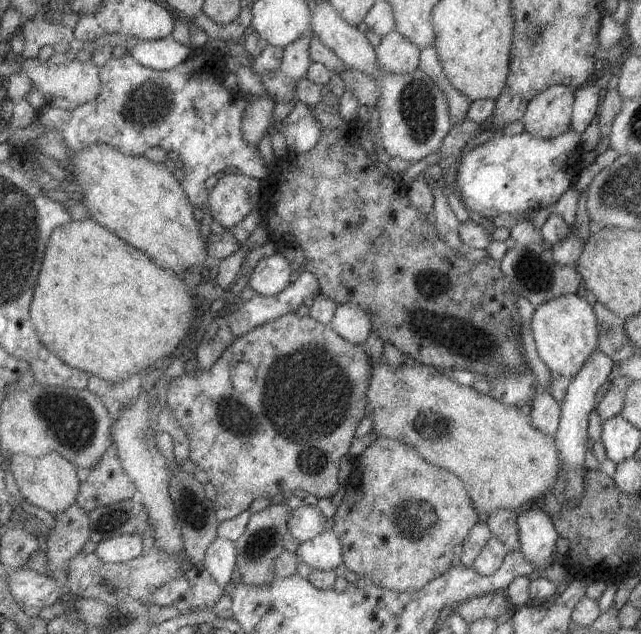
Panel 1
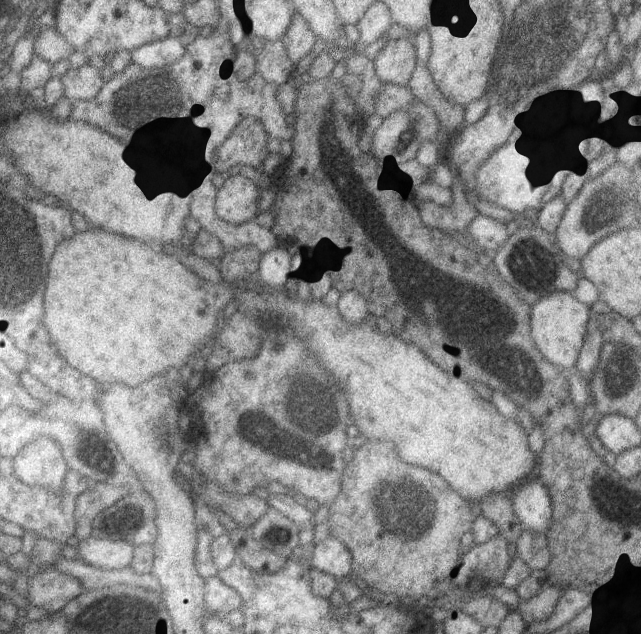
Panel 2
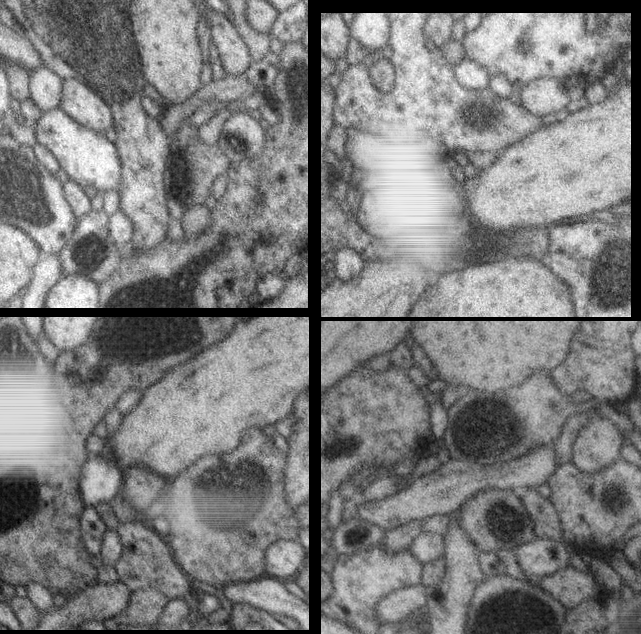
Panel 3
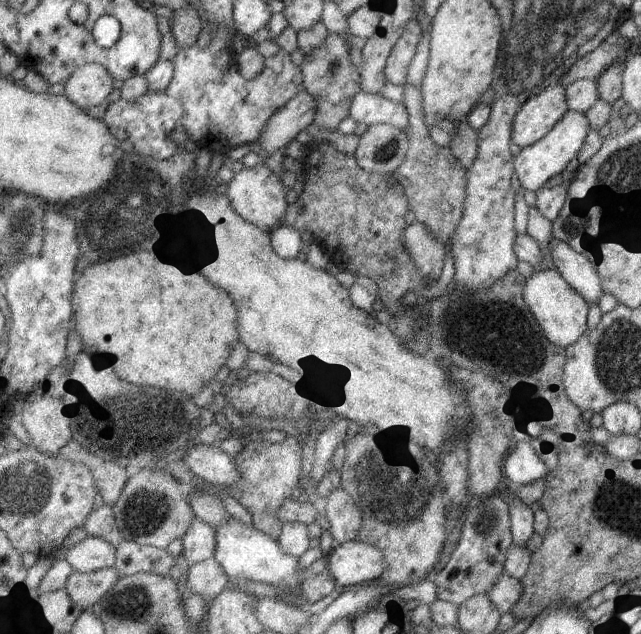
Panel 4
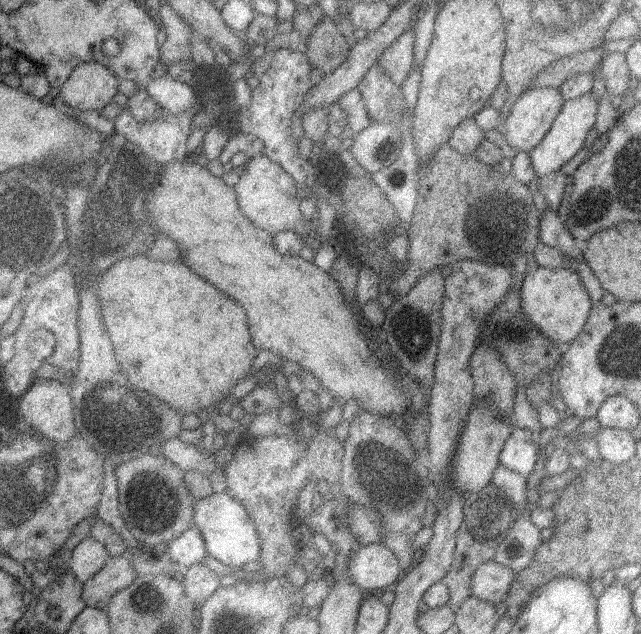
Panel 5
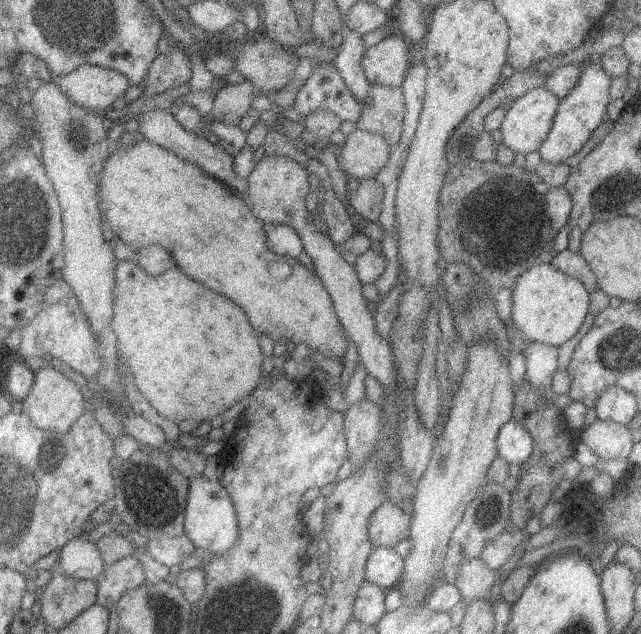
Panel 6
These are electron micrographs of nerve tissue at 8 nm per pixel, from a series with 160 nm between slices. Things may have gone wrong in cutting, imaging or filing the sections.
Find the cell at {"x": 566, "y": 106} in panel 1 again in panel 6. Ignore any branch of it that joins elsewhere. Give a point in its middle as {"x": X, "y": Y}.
{"x": 525, "y": 126}

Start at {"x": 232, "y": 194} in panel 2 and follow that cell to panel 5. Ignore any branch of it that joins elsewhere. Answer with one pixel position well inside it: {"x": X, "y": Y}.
{"x": 266, "y": 195}

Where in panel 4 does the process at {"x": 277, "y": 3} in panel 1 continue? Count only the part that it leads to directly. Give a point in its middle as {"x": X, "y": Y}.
{"x": 250, "y": 13}

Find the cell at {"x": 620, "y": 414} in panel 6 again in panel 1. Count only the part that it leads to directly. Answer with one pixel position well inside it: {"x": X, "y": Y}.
{"x": 621, "y": 440}

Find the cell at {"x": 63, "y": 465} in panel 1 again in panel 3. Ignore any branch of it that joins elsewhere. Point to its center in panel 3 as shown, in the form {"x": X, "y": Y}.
{"x": 598, "y": 443}

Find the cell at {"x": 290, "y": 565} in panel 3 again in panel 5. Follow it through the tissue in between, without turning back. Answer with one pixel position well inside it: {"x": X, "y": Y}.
{"x": 372, "y": 567}

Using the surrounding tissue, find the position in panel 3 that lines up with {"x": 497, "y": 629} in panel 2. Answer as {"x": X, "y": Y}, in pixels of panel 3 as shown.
{"x": 131, "y": 625}

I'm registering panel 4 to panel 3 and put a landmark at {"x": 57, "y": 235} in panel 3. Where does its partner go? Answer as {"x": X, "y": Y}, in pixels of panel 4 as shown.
{"x": 570, "y": 245}

